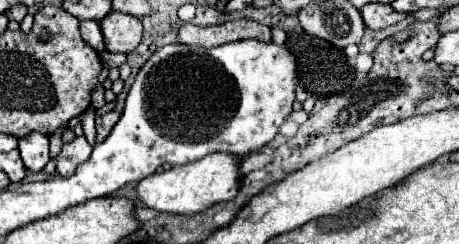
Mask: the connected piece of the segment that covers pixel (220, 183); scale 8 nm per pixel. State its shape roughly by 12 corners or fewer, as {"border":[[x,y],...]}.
{"border":[[210,153],[136,185],[150,209],[198,213],[240,189],[240,161]]}

